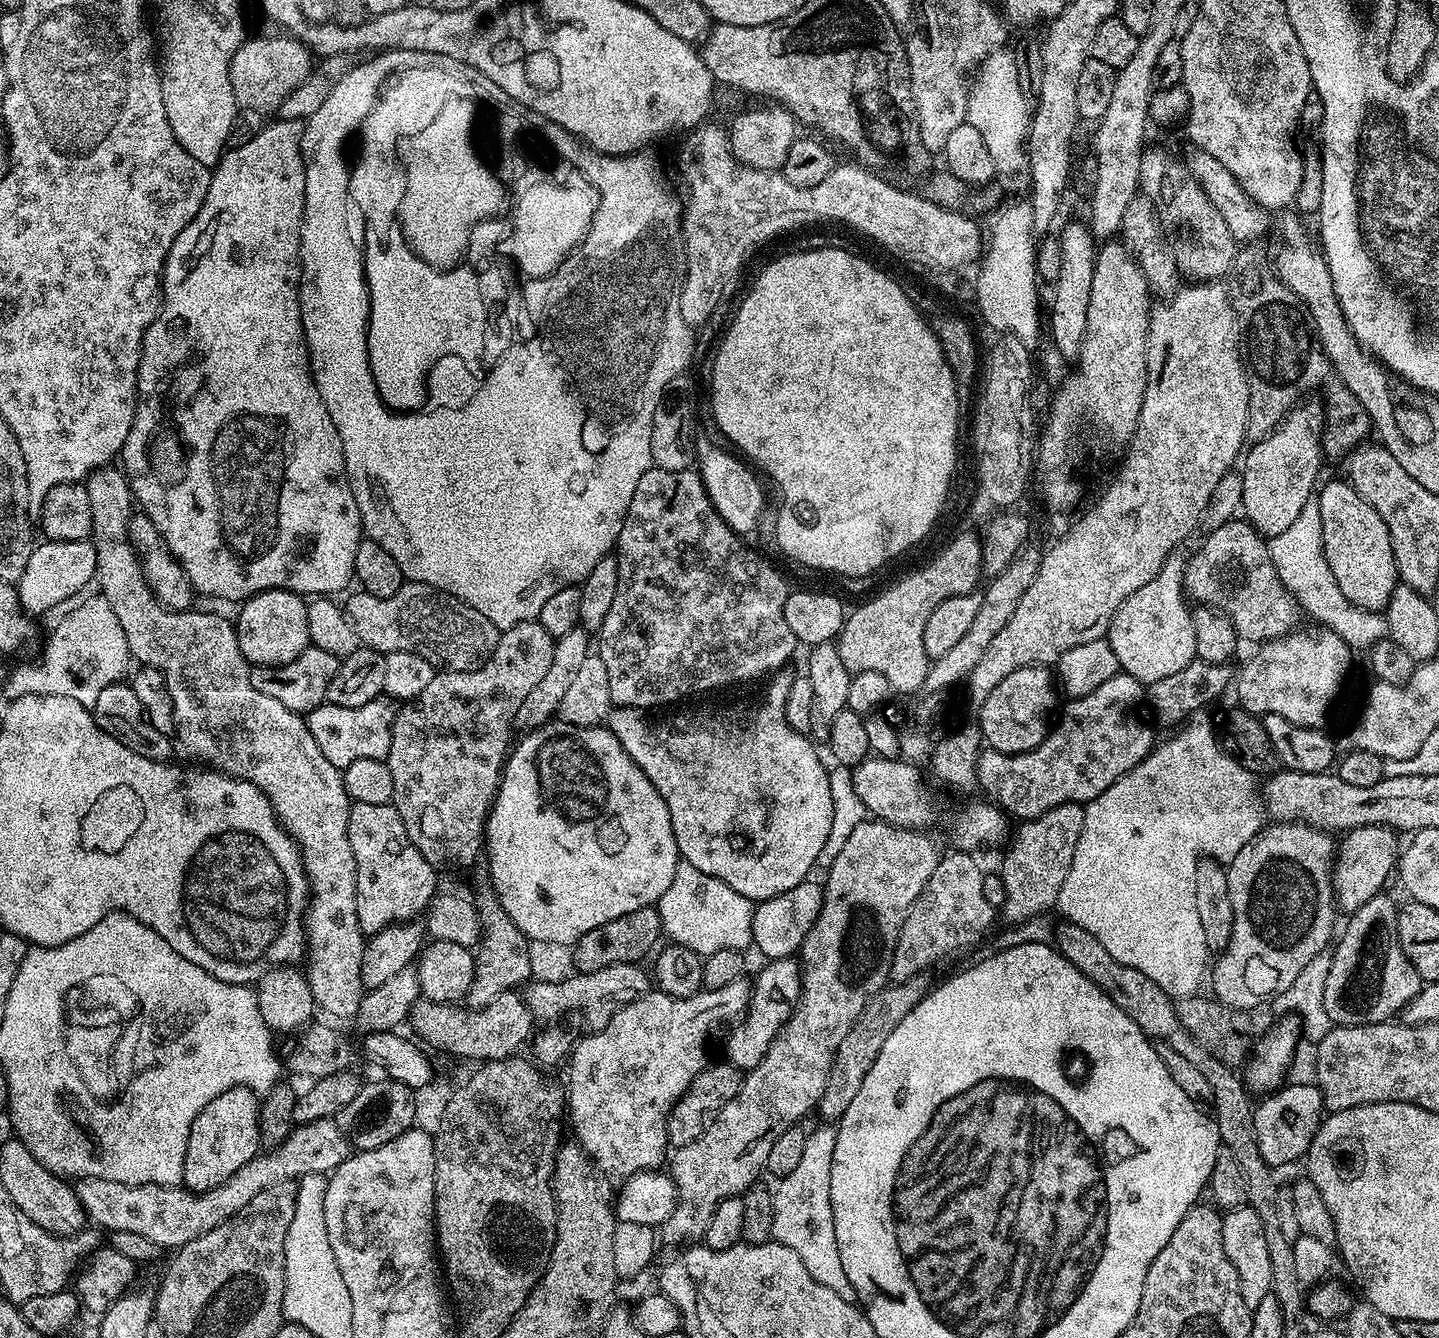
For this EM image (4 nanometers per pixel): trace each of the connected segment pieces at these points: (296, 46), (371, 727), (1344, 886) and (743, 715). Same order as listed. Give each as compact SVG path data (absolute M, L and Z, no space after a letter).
M286 34L279 35L245 39L231 60L231 88L237 105L260 116L279 111L281 102L309 76L314 65L313 53L300 40Z
M382 694L378 698L366 702L366 706L338 706L325 702L307 713L306 719L310 734L314 734L314 742L318 742L318 750L322 750L322 754L330 762L330 766L345 770L352 762L362 758L387 761L392 741L392 727L396 721L397 711L397 705Z
M1378 824L1354 828L1351 832L1343 833L1334 857L1332 891L1336 894L1337 905L1343 911L1345 908L1345 913L1354 913L1366 902L1370 902L1370 898L1381 895L1383 888L1380 887L1391 872L1393 875L1398 864L1396 836L1397 833L1393 829Z
M788 670L775 673L767 681L769 684L764 697L741 712L720 712L717 716L668 716L665 720L655 720L652 717L655 715L645 714L638 708L613 707L606 721L606 726L614 734L614 738L622 742L626 754L634 758L634 762L648 775L650 782L654 782L658 794L662 794L662 802L666 802L666 810L670 810L670 826L674 826L674 838L678 842L681 861L702 870L702 874L710 874L726 882L730 890L738 890L738 894L753 902L786 894L786 890L794 890L794 886L809 879L811 872L808 871L816 868L816 859L822 846L826 846L826 834L830 834L830 822L834 819L834 802L830 802L829 769L824 768L815 746L808 741L809 737L794 730L794 726L786 722L786 698L790 694L793 679L793 673L788 673Z

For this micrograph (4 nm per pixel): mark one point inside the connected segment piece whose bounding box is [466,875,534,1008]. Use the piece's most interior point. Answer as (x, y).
(504, 955)

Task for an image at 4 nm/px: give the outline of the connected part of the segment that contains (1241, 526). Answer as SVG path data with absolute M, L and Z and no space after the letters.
M1240 518L1211 529L1205 536L1184 571L1184 591L1189 601L1224 613L1241 641L1280 640L1301 627L1302 609L1282 586L1265 537Z

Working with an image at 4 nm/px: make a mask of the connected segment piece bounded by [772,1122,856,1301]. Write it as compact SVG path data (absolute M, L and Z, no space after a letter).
M824 1122L821 1128L809 1131L806 1135L806 1150L802 1154L798 1167L790 1170L790 1174L779 1177L777 1188L772 1192L774 1202L774 1226L772 1240L782 1246L790 1246L798 1258L802 1258L802 1266L810 1270L810 1278L814 1282L822 1282L838 1294L843 1300L856 1300L854 1286L850 1286L850 1278L846 1278L846 1269L842 1267L842 1258L838 1258L838 1238L834 1238L834 1214L830 1206L830 1166L834 1162L834 1146L836 1145L836 1128L831 1123Z

